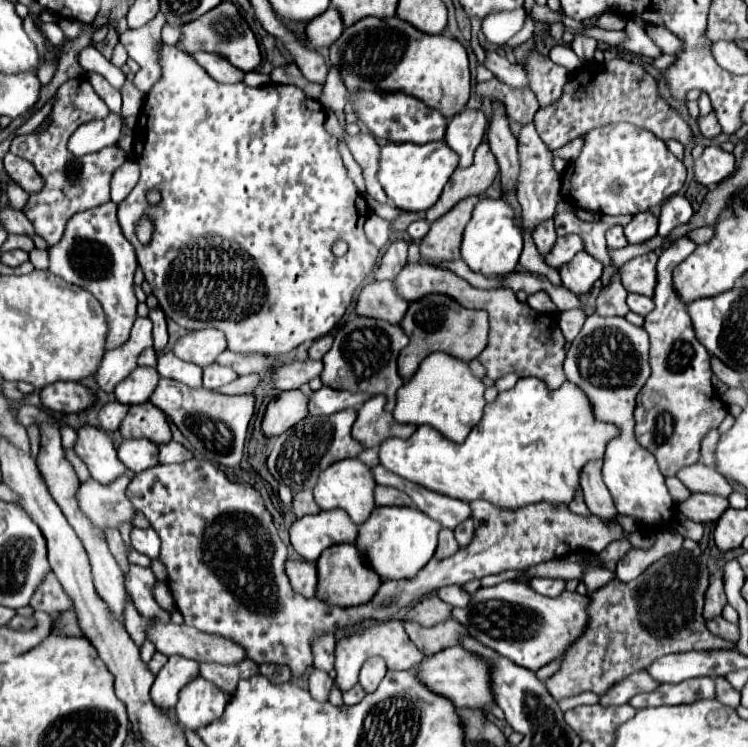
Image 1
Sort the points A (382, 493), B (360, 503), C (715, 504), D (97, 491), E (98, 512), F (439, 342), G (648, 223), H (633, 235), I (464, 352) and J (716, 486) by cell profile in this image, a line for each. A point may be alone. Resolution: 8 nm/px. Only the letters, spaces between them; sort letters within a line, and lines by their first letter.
A
B
C
D E
F I
G H
J

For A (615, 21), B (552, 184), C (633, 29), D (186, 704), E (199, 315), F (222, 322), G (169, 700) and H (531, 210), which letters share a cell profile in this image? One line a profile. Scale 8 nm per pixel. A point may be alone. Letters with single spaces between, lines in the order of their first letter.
A
B H
C
D
E F
G

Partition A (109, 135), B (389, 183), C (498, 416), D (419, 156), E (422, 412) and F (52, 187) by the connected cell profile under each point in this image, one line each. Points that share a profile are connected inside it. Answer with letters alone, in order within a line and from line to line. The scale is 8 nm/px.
A
B D
C
E
F

